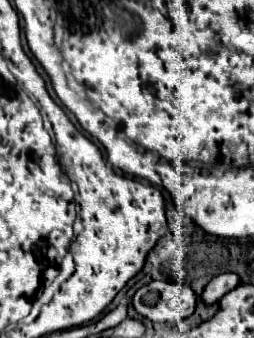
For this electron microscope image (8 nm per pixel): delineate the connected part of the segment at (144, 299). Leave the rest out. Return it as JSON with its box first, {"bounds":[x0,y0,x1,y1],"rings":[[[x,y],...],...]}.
{"bounds":[132,282,196,322],"rings":[[[150,282],[132,296],[134,310],[152,322],[178,322],[194,312],[196,296],[192,288],[174,282]]]}

